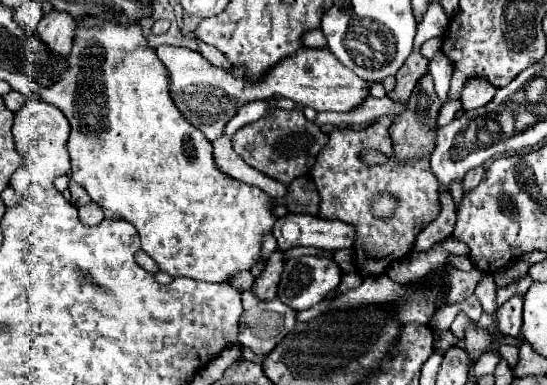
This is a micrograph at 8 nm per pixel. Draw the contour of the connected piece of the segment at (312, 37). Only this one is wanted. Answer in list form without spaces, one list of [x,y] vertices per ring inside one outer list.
[[[312,29],[312,31],[306,31],[302,35],[302,45],[304,47],[326,47],[326,39],[322,39],[322,31],[320,29]]]

